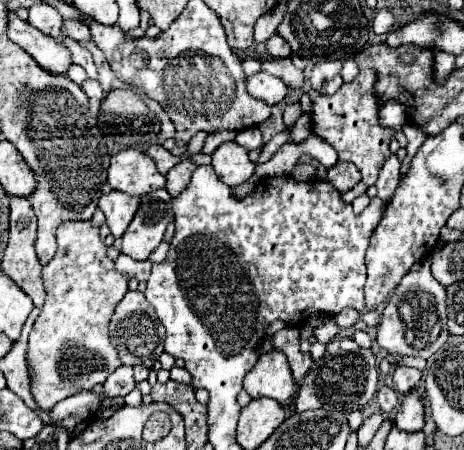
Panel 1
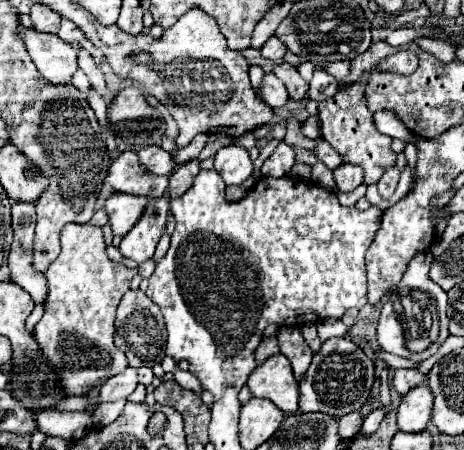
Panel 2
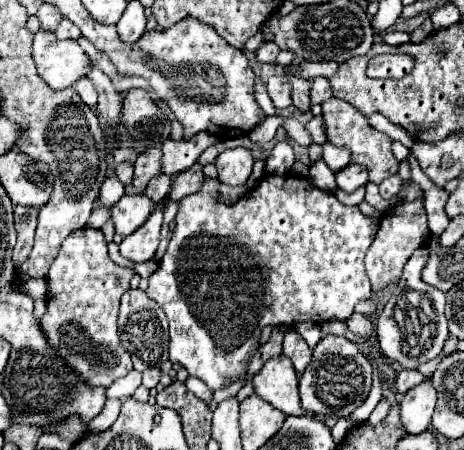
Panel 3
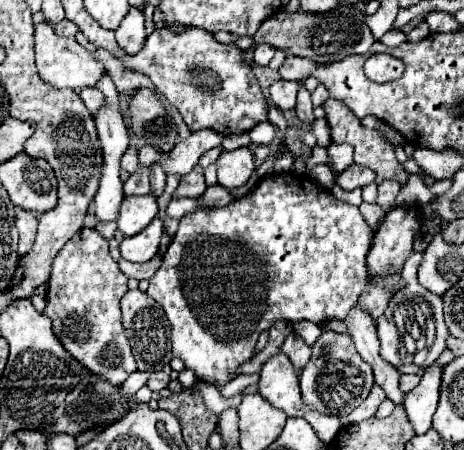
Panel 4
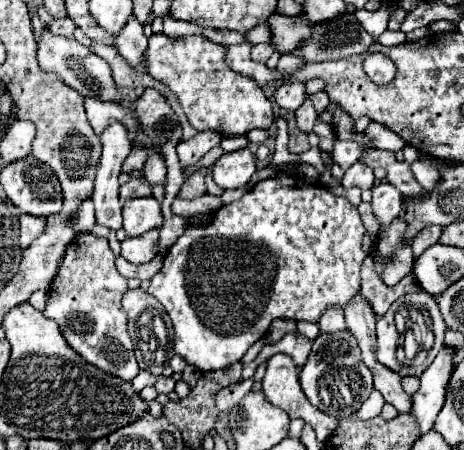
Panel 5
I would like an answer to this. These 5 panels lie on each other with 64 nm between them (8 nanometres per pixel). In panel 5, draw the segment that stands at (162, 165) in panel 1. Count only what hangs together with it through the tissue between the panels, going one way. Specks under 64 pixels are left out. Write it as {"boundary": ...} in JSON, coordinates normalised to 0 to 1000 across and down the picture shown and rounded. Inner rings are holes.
{"boundary":[[[310,391],[302,396],[280,396],[280,404],[259,413],[259,449],[267,453],[280,440],[297,440],[297,436],[323,436],[328,418],[319,409],[319,400]]]}

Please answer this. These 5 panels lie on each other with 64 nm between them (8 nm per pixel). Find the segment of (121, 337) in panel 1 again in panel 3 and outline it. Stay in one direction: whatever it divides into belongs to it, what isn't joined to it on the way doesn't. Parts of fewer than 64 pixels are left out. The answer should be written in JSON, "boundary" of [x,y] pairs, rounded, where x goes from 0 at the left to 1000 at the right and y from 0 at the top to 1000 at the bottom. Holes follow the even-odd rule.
{"boundary":[[[276,644],[259,671],[259,760],[280,782],[289,822],[310,827],[315,818],[345,818],[362,800],[362,711],[349,684],[315,658],[306,644]]]}

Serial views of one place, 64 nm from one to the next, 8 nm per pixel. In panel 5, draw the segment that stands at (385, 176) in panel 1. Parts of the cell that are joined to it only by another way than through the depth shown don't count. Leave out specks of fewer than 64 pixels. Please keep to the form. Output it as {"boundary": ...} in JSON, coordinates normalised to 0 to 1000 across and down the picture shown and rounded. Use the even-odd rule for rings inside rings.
{"boundary":[[[819,404],[802,418],[802,467],[819,489],[819,502],[836,502],[866,467],[866,436],[841,404]]]}

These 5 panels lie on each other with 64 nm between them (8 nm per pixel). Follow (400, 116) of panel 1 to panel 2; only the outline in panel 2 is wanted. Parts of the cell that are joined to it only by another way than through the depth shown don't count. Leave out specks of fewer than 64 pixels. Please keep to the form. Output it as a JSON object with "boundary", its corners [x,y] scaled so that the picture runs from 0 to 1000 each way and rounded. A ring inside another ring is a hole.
{"boundary":[[[819,244],[806,253],[806,271],[819,284],[819,293],[845,302],[845,307],[862,307],[871,316],[884,316],[884,298],[879,284],[871,280],[871,271],[858,262],[858,253],[849,244]]]}

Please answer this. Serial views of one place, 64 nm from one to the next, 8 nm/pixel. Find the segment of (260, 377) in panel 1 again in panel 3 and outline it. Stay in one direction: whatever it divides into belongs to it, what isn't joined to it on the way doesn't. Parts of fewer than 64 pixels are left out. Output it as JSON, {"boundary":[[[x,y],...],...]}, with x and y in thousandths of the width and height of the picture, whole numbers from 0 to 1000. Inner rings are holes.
{"boundary":[[[612,787],[582,796],[565,822],[547,831],[543,858],[560,884],[608,911],[616,924],[655,920],[642,880],[642,836]]]}

